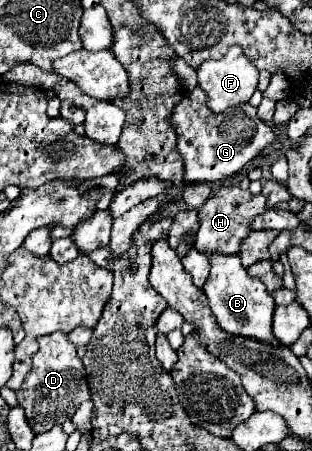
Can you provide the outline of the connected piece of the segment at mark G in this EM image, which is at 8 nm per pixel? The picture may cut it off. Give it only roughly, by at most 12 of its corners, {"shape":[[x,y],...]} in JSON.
{"shape":[[187,92],[171,122],[185,184],[221,182],[275,140],[257,108]]}

